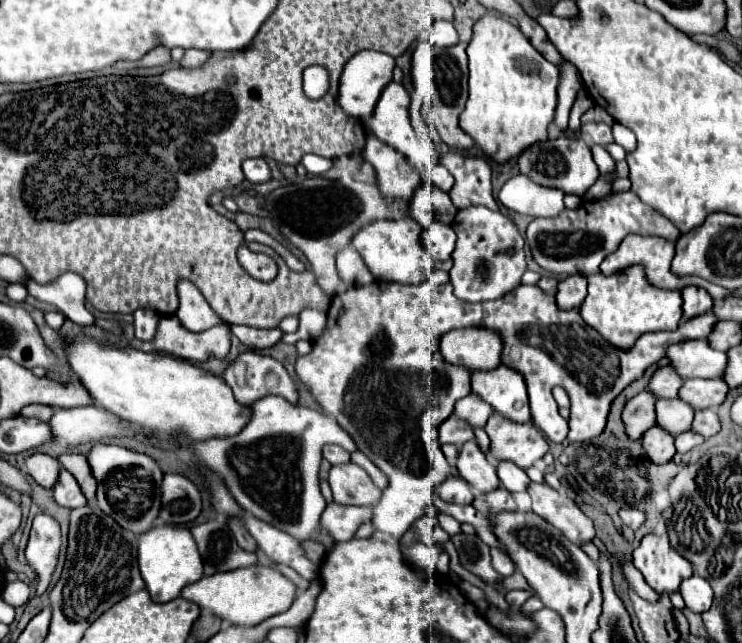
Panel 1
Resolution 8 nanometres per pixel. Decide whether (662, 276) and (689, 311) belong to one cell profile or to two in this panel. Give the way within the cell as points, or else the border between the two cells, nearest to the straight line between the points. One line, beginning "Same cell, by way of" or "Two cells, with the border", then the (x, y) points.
Two cells, with the border (681, 290), (687, 288), (687, 286), (690, 285), (697, 285), (698, 287), (706, 289), (706, 291), (710, 293), (712, 299), (715, 300), (715, 302)

